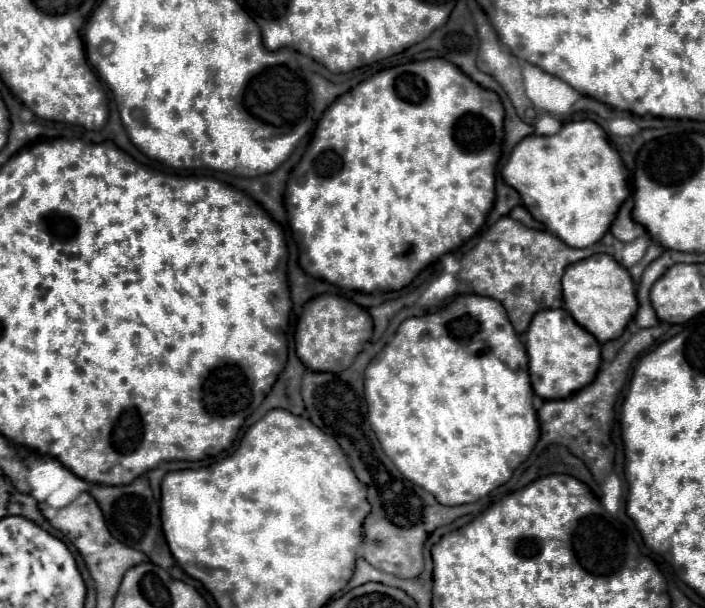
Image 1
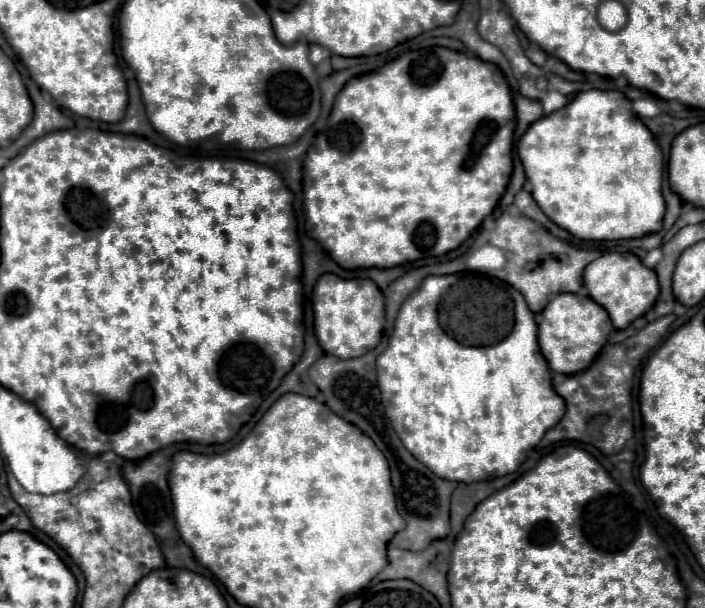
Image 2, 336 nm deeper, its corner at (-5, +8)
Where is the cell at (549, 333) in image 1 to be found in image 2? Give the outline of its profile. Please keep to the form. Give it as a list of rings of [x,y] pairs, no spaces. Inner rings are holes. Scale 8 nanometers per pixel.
[[[560,293],[538,315],[538,345],[552,371],[570,375],[590,367],[590,363],[608,341],[610,327],[612,323],[608,313],[590,297],[582,299],[574,293]]]

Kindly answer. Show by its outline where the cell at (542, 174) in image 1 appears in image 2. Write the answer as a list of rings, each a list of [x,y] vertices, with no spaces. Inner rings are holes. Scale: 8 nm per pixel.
[[[584,91],[566,107],[534,121],[518,143],[518,157],[532,183],[538,207],[562,229],[584,241],[616,241],[642,237],[662,229],[662,151],[648,127],[632,113],[630,101],[618,91]]]

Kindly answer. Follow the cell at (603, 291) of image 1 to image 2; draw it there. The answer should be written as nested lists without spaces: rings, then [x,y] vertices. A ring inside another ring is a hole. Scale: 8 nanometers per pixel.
[[[604,253],[602,257],[594,259],[584,269],[584,287],[588,289],[590,299],[594,299],[608,311],[610,321],[616,329],[624,329],[634,319],[642,317],[654,305],[660,293],[656,273],[644,267],[632,253]]]

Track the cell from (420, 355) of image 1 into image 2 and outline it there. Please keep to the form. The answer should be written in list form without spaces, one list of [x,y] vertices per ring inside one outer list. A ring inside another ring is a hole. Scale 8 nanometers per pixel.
[[[458,273],[458,275],[430,275],[430,277],[426,277],[422,287],[402,303],[398,317],[396,317],[396,323],[394,323],[394,333],[390,337],[390,343],[388,343],[386,351],[380,353],[376,359],[376,373],[378,373],[378,387],[382,393],[382,405],[384,405],[386,417],[390,419],[402,445],[420,463],[424,463],[434,475],[448,479],[448,481],[470,483],[476,479],[514,473],[520,467],[520,463],[524,461],[526,453],[534,445],[540,443],[544,433],[550,427],[554,427],[562,419],[562,413],[566,411],[562,397],[556,395],[556,391],[552,387],[552,371],[546,365],[546,359],[542,357],[542,353],[538,349],[534,313],[528,309],[520,291],[516,291],[508,283],[502,283],[502,281],[488,277],[488,275]]]

